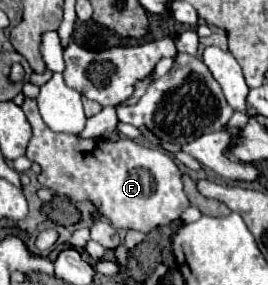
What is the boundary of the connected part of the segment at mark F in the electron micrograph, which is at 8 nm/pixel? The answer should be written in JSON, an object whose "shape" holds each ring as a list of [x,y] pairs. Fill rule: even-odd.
{"shape":[[[25,100],[23,112],[31,124],[33,136],[27,146],[27,158],[41,166],[39,182],[51,188],[55,194],[69,196],[73,202],[89,200],[101,204],[101,214],[117,230],[139,230],[149,234],[159,226],[167,226],[181,218],[181,212],[189,208],[187,194],[183,190],[181,170],[171,154],[161,148],[147,148],[129,138],[117,142],[109,140],[83,140],[79,136],[57,134],[43,124],[35,100]]]}

